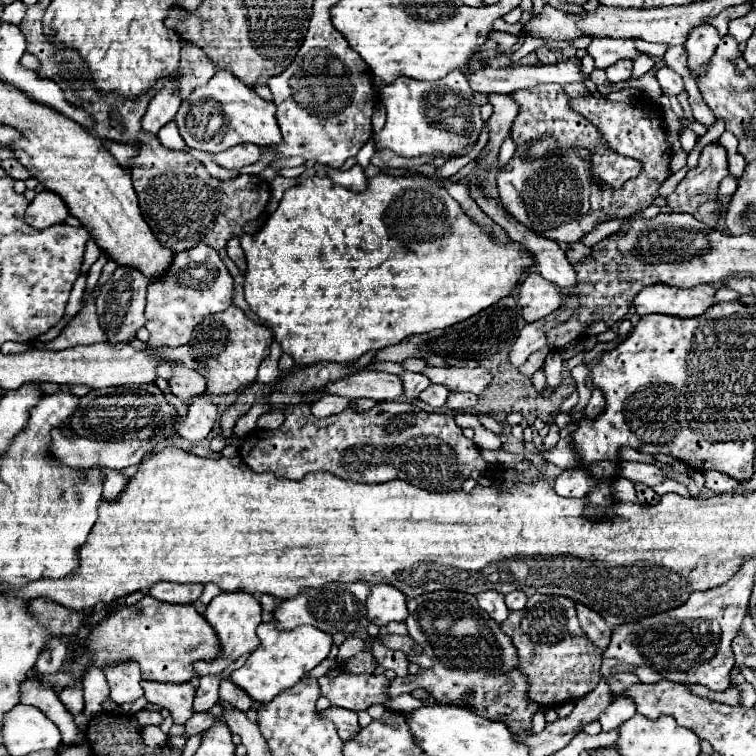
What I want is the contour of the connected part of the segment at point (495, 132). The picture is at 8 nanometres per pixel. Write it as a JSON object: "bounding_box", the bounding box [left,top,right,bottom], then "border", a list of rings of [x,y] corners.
{"bounding_box":[479,94,519,166],"border":[[[489,94],[487,98],[493,104],[493,116],[487,122],[487,128],[491,130],[491,138],[487,144],[489,152],[483,154],[483,158],[479,158],[479,164],[483,166],[491,166],[495,162],[499,154],[499,146],[509,134],[515,116],[519,114],[519,104],[511,98],[511,94]]]}

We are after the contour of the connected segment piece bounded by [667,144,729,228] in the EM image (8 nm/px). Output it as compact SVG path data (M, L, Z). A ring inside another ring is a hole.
M707 144L701 152L699 164L695 170L689 170L687 176L679 182L679 186L673 190L673 194L669 194L667 202L673 208L673 212L687 212L691 216L695 216L697 220L705 222L707 226L715 228L717 220L721 216L721 200L717 196L719 192L719 182L729 174L727 170L727 150L719 144Z

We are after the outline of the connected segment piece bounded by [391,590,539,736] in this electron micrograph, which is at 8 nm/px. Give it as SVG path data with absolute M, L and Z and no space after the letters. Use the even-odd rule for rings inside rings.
M429 592L407 602L409 618L405 620L409 638L423 648L421 654L409 652L409 662L419 664L419 672L407 680L391 680L391 696L425 688L437 702L453 706L469 706L475 714L505 722L511 734L519 736L531 730L531 718L539 710L529 698L529 678L517 670L517 650L499 624L485 614L475 596L461 592Z

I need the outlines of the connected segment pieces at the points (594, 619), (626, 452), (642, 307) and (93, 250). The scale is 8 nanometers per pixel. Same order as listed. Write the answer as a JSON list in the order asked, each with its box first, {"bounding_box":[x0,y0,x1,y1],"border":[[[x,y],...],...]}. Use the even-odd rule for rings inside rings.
[{"bounding_box":[577,604,611,650],"border":[[[577,604],[577,618],[581,622],[581,628],[585,630],[587,638],[601,650],[605,650],[609,646],[609,638],[611,638],[611,628],[605,624],[605,620],[593,612],[591,608]]]},{"bounding_box":[619,448,655,463],"border":[[[621,448],[621,450],[619,450],[619,458],[629,462],[655,463],[653,456],[643,454],[643,452],[637,452],[637,450],[633,450],[633,448]]]},{"bounding_box":[633,286,715,318],"border":[[[647,286],[633,300],[635,312],[645,314],[667,314],[677,318],[701,316],[715,302],[715,286],[695,286],[689,290],[677,290],[675,286]]]},{"bounding_box":[81,240,101,274],"border":[[[89,240],[89,242],[87,242],[87,250],[85,250],[85,260],[83,260],[83,266],[81,266],[81,274],[87,274],[87,272],[89,272],[91,264],[99,258],[99,254],[101,254],[99,246],[93,244],[93,240]]]}]

